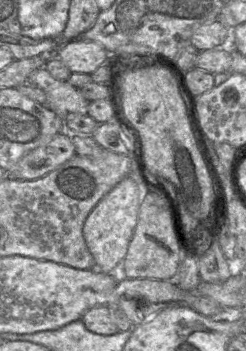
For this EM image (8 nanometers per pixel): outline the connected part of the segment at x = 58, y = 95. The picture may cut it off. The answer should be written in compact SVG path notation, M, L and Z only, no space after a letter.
M43 66L33 71L29 78L47 96L47 107L62 119L69 113L88 114L88 101L81 91L68 81L59 81L51 76Z

